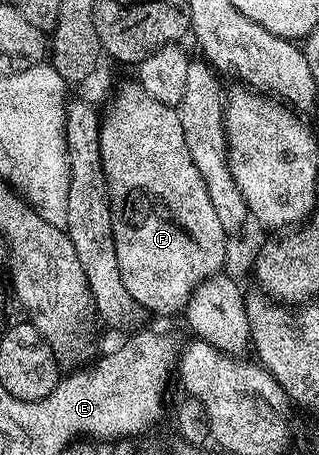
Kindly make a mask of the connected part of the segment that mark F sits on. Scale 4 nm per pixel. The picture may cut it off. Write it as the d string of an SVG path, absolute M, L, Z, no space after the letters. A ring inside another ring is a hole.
M130 79L115 91L106 113L104 109L101 114L98 134L110 192L114 232L112 256L124 279L124 287L128 287L128 295L132 295L147 314L181 314L195 286L221 270L218 268L226 261L228 234L220 227L220 218L212 208L212 199L208 199L204 179L200 179L200 171L196 171L196 163L192 163L192 155L188 155L177 108L152 99L137 80Z

